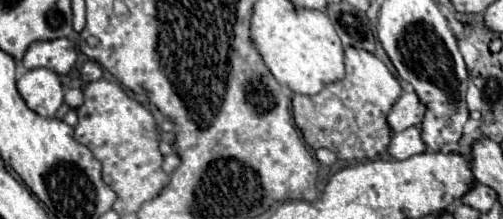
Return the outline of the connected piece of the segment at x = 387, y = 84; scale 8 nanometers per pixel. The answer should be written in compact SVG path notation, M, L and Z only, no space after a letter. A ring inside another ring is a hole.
M345 50L347 76L325 86L315 96L293 96L293 116L311 148L329 148L339 160L373 160L387 152L393 130L387 124L387 114L401 96L399 80L371 52Z

